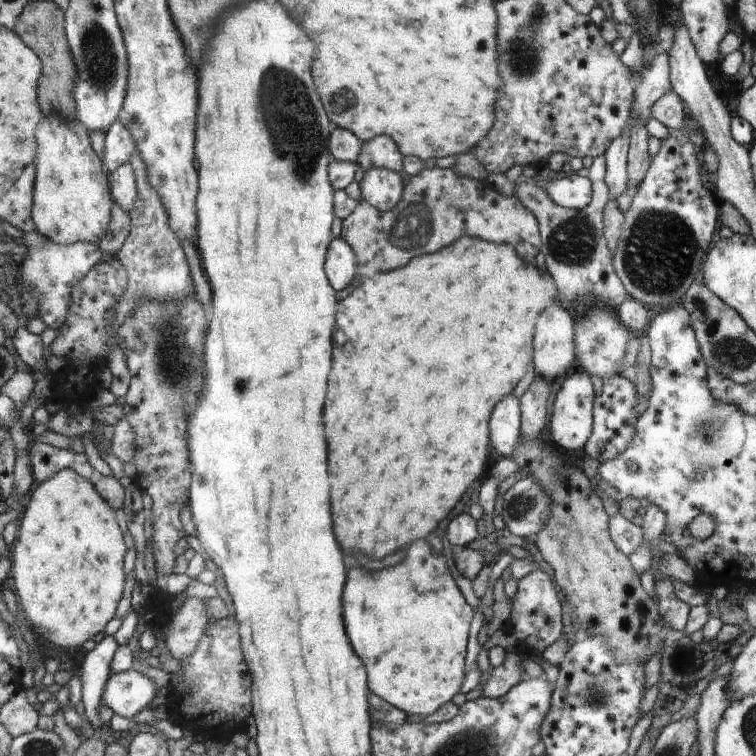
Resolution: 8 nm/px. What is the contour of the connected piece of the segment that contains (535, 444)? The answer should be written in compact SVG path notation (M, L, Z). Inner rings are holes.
M522 437L516 450L510 457L519 467L519 471L537 483L549 497L549 515L541 531L533 538L542 558L555 571L556 582L567 600L574 606L573 624L586 631L586 635L604 637L620 663L638 660L646 663L651 656L663 651L660 631L665 627L659 608L643 590L641 580L635 572L632 562L614 545L608 534L608 514L604 512L602 500L592 490L586 474L568 464L564 456L556 452L552 444L546 444L544 438Z

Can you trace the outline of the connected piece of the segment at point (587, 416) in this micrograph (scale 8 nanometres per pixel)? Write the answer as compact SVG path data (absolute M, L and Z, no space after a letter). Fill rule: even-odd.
M576 371L558 382L553 419L550 424L552 439L555 444L558 444L558 447L564 448L572 454L585 449L585 445L589 443L590 432L593 432L592 402L595 402L594 396L596 394L592 390L592 382L590 382L590 378L583 371L582 374L578 374L578 371Z

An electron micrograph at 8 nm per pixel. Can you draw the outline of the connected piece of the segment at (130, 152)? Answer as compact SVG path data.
M115 121L105 134L104 157L106 167L114 172L129 163L138 154L138 144L131 130L121 121Z

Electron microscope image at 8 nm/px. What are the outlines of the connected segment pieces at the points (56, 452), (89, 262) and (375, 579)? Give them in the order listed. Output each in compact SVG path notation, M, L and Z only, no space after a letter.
M34 440L29 447L29 458L36 484L52 479L65 469L72 470L79 476L91 481L96 472L84 451L74 453L73 451L61 450L50 444L35 442Z
M49 240L46 246L32 246L28 249L30 254L19 258L21 278L17 279L17 284L22 283L25 287L35 290L35 295L39 298L41 304L38 317L44 321L46 328L58 330L66 321L71 304L71 295L76 284L79 284L105 257L96 244L81 241L70 245L58 245Z
M426 540L412 544L406 558L394 568L368 574L360 568L350 570L350 584L342 596L344 628L352 651L368 670L369 690L385 699L391 706L409 714L432 716L448 702L466 676L466 642L472 620L472 608L458 590L442 555L436 556Z

